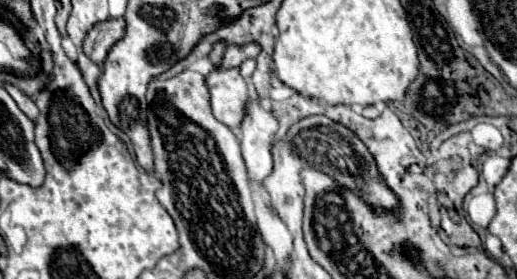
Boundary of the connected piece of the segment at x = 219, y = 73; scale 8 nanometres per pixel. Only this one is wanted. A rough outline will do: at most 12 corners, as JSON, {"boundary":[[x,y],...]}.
{"boundary":[[225,41],[207,57],[213,115],[233,127],[243,119],[249,87],[237,67],[221,67]]}

